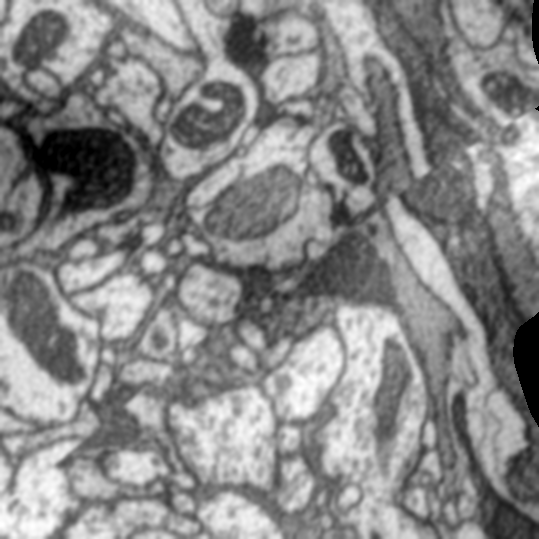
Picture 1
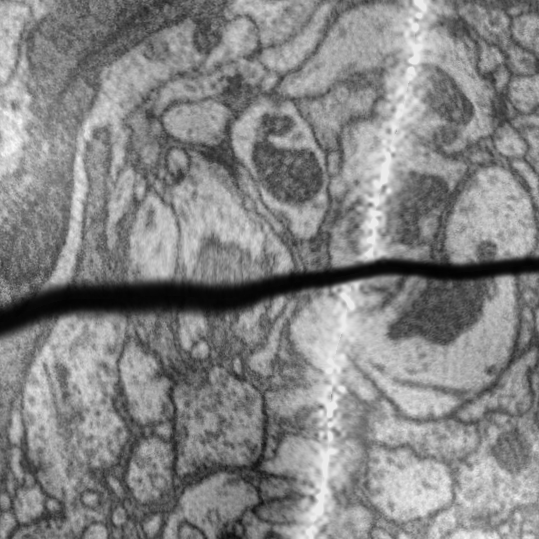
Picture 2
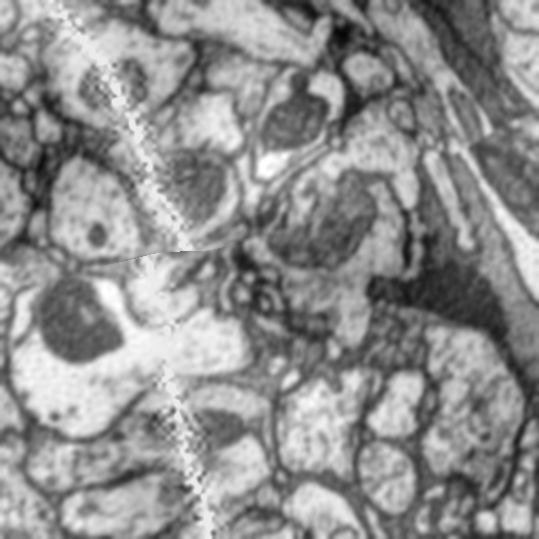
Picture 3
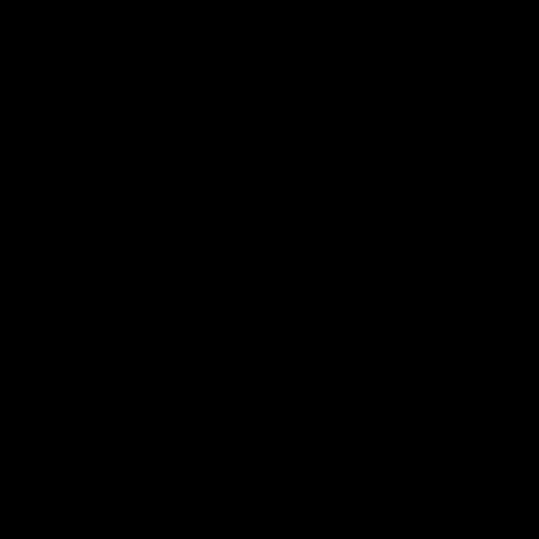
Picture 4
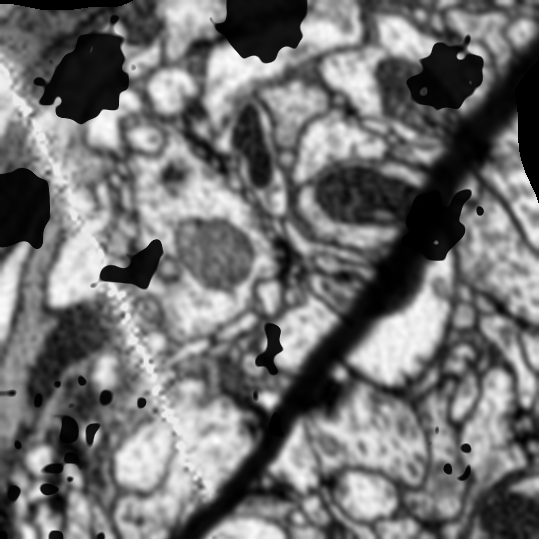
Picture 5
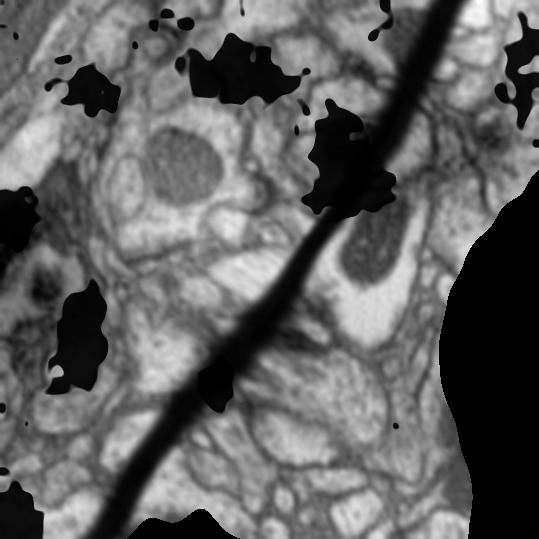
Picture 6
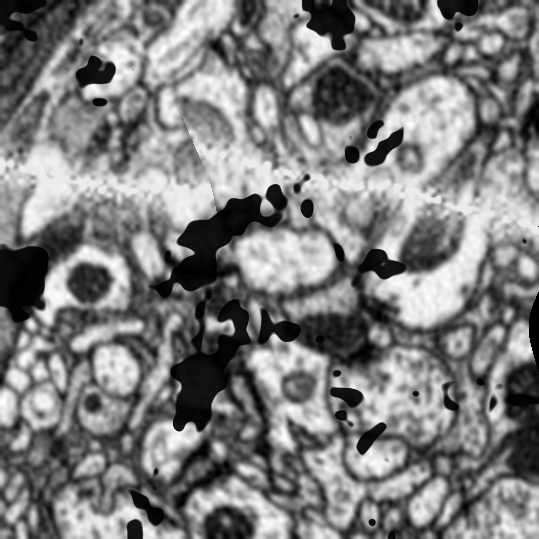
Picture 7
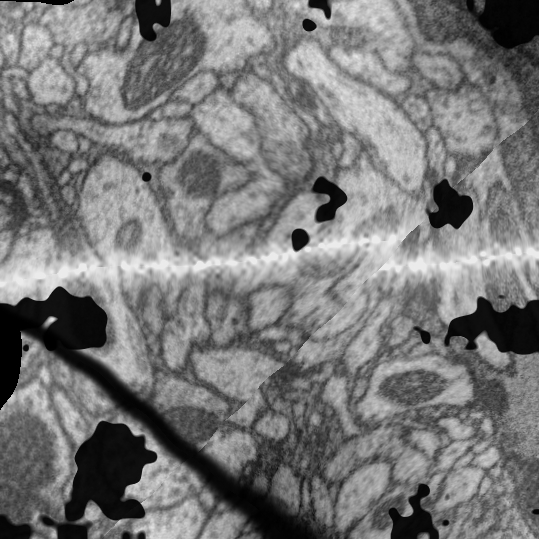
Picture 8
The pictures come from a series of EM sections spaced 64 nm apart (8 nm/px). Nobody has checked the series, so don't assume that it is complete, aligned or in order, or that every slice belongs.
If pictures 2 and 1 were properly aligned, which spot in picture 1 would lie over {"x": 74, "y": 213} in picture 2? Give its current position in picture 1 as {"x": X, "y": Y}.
{"x": 419, "y": 138}

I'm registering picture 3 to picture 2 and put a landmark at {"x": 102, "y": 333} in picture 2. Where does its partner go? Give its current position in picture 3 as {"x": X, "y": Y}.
{"x": 447, "y": 348}

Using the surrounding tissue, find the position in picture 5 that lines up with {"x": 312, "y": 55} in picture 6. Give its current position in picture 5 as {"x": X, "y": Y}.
{"x": 297, "y": 102}

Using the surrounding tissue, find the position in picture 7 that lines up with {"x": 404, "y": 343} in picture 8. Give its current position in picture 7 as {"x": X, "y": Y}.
{"x": 107, "y": 230}

